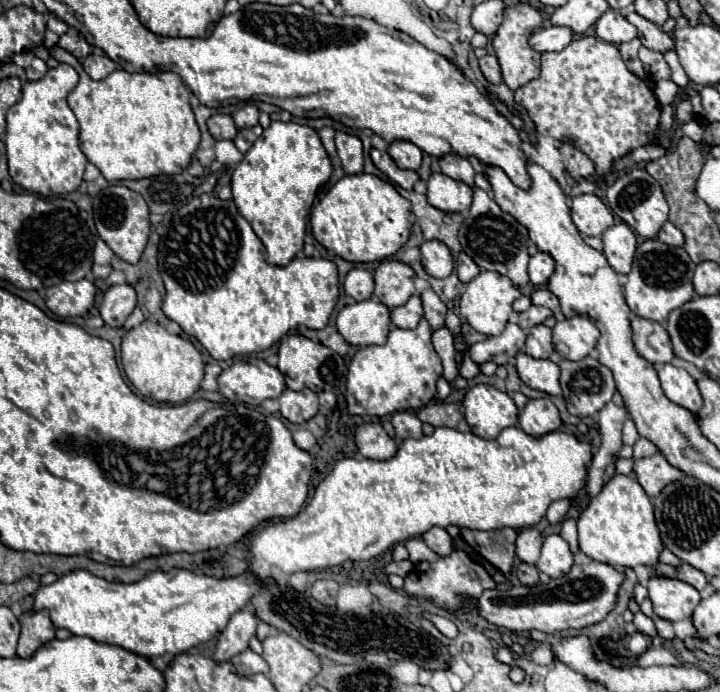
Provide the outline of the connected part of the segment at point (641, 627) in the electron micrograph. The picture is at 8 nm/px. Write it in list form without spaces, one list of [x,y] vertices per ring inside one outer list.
[[[641,611],[633,617],[633,625],[635,625],[637,631],[641,631],[641,633],[645,633],[645,635],[649,635],[649,637],[655,637],[655,633],[657,633],[653,621],[651,621],[647,615],[643,615]]]

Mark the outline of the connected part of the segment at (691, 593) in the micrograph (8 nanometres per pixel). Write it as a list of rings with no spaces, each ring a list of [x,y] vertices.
[[[649,579],[647,589],[655,613],[671,623],[691,617],[695,605],[701,601],[695,587],[677,579]]]

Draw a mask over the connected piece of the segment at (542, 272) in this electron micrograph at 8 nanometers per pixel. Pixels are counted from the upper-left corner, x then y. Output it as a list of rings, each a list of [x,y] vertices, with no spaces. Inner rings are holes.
[[[537,253],[529,259],[529,279],[535,287],[543,287],[547,283],[547,277],[553,273],[555,263],[551,261],[551,255]]]

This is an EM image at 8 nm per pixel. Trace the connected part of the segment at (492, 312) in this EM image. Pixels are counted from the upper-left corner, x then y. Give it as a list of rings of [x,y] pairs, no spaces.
[[[481,271],[473,281],[467,283],[465,293],[461,295],[461,317],[479,333],[485,335],[499,335],[513,311],[513,301],[521,297],[521,291],[503,275],[495,271]]]

